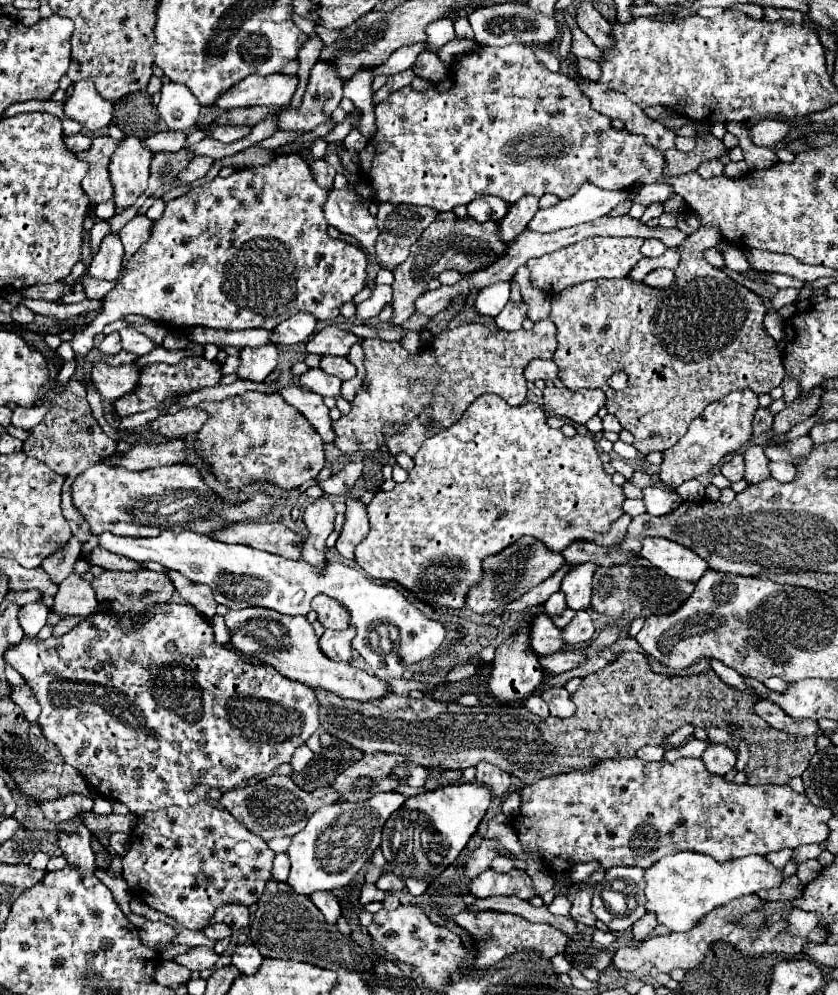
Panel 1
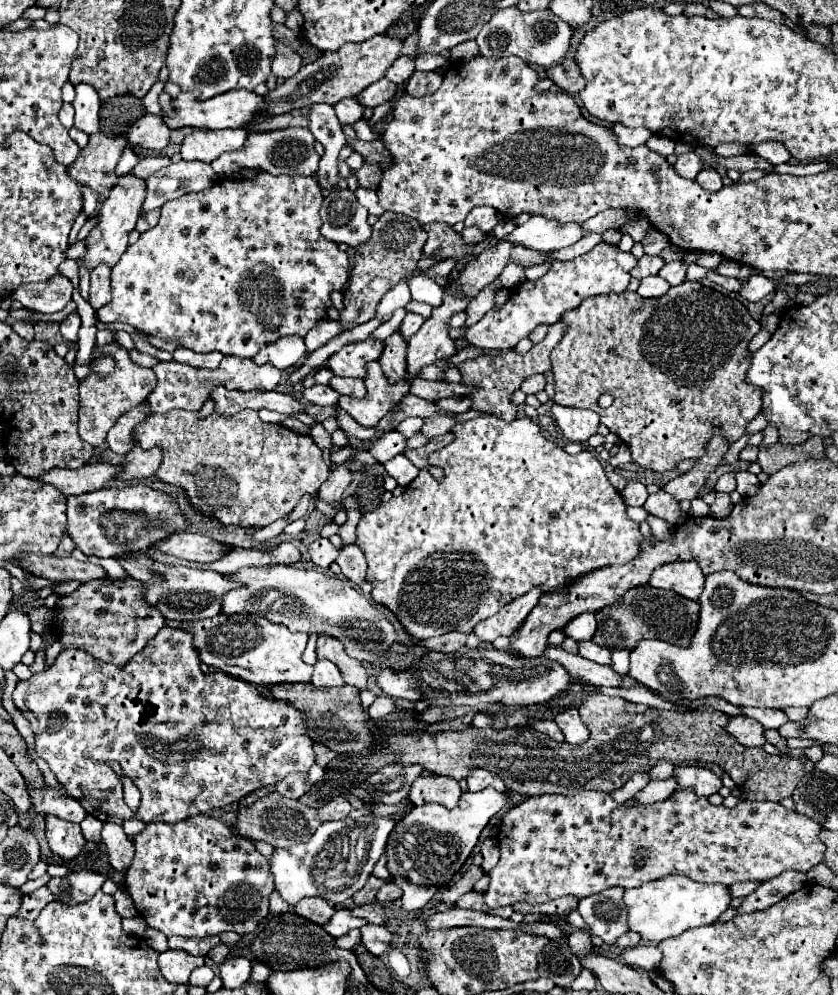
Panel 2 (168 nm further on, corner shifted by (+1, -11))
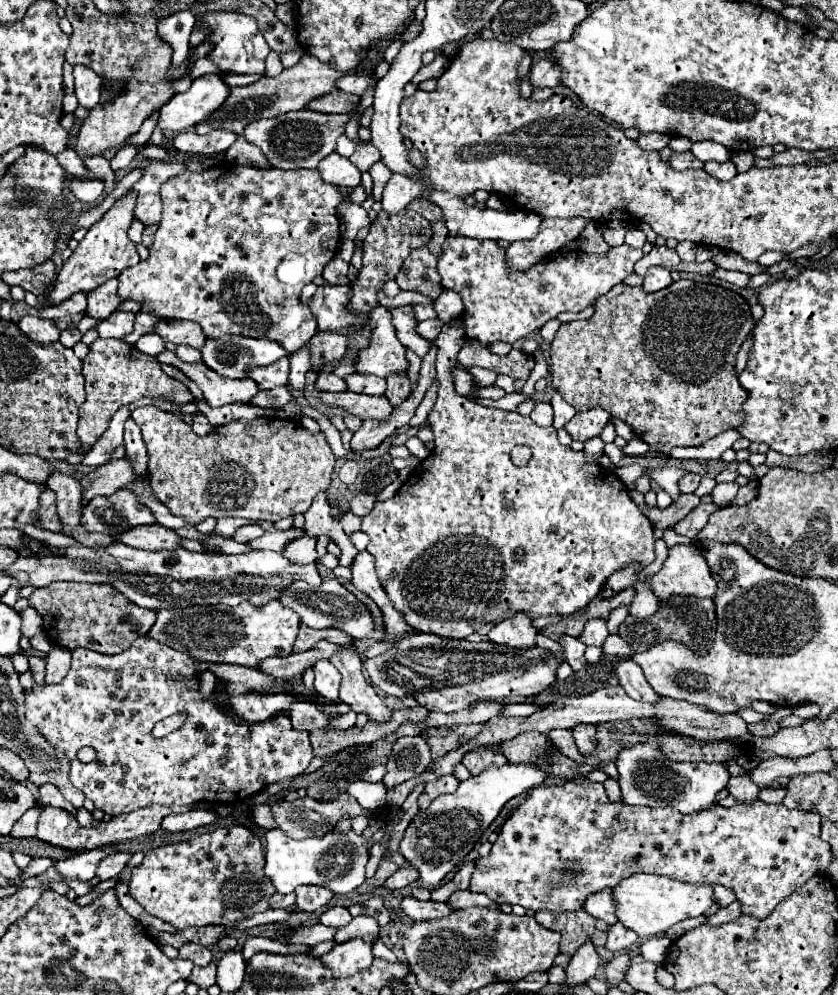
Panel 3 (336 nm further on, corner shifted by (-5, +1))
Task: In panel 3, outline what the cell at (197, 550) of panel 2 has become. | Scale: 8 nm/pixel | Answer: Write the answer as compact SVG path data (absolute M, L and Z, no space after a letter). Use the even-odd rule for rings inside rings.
M158 523L148 525L148 527L134 527L130 531L124 531L120 535L114 535L114 541L120 541L128 547L136 549L146 549L146 551L160 551L160 549L176 549L178 545L178 535L172 529L166 529Z

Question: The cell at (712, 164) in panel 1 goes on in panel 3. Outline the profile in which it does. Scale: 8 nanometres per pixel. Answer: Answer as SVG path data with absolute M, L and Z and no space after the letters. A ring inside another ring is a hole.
M730 159L724 161L724 163L708 161L708 163L704 163L704 171L710 173L712 177L720 179L720 181L728 181L728 179L732 179L732 177L738 173L738 171L736 171L736 165L734 165Z

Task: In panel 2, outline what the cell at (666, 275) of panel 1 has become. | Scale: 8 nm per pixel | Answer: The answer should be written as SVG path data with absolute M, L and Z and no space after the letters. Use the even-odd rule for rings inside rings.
M652 275L652 277L642 279L642 283L638 287L638 295L642 295L642 297L662 297L668 289L670 289L670 283L666 279Z

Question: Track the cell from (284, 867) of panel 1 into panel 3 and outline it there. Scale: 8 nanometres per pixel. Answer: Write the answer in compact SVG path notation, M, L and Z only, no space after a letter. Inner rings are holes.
M274 893L270 897L270 907L290 907L290 905L294 905L294 901L296 901L296 895L294 893L290 893L290 895Z

